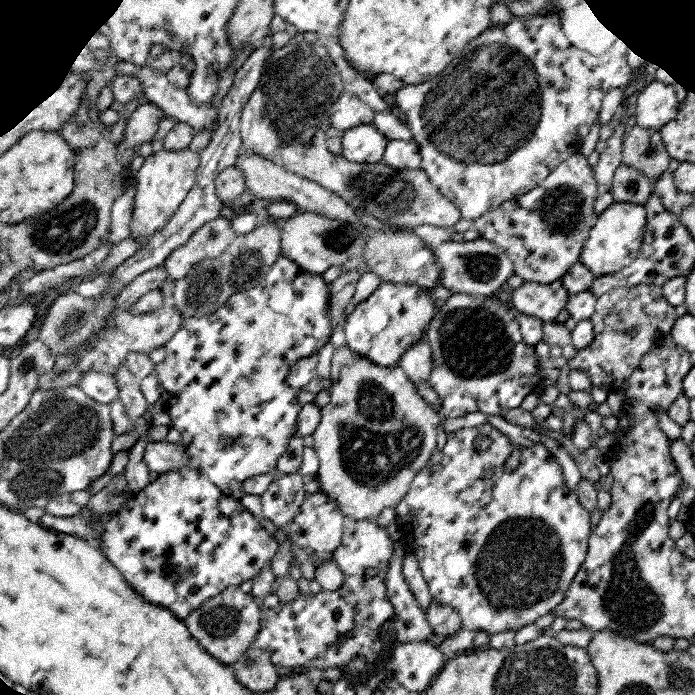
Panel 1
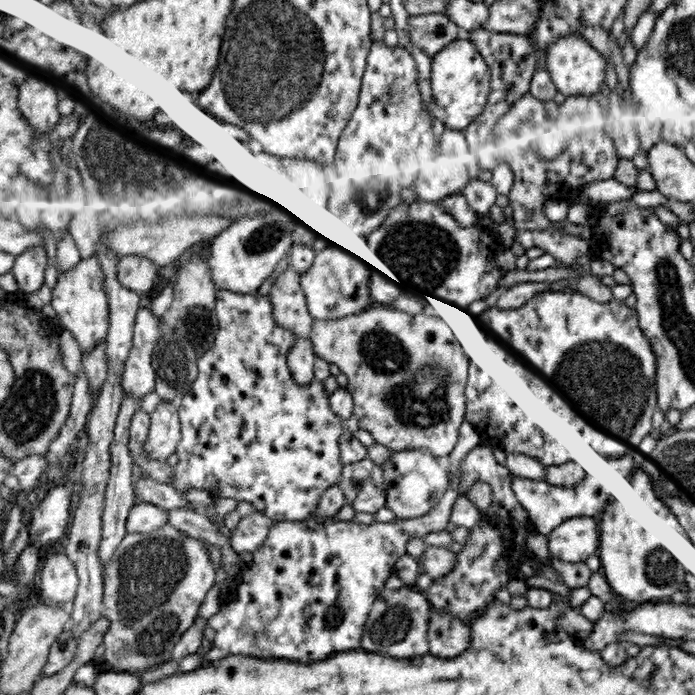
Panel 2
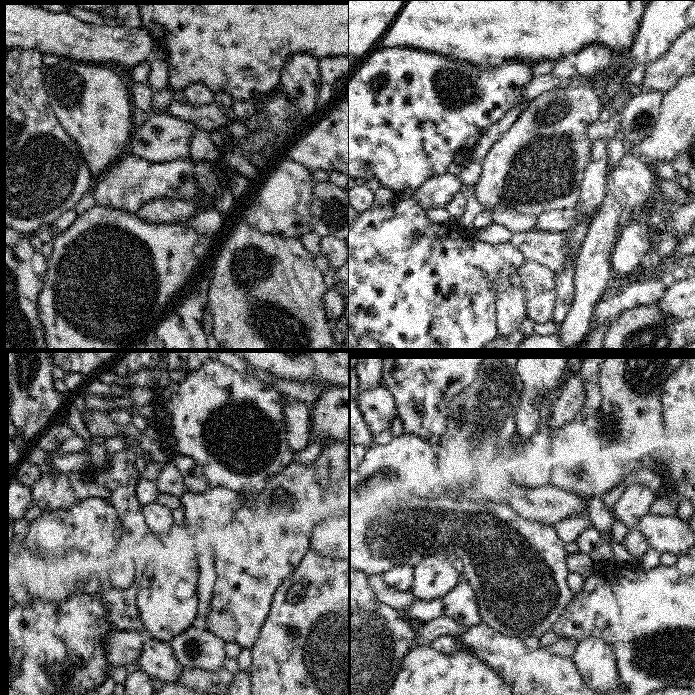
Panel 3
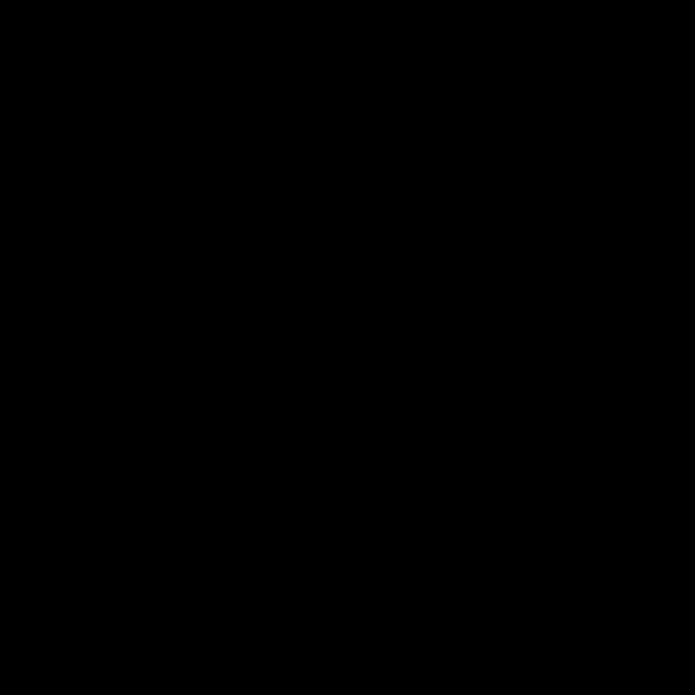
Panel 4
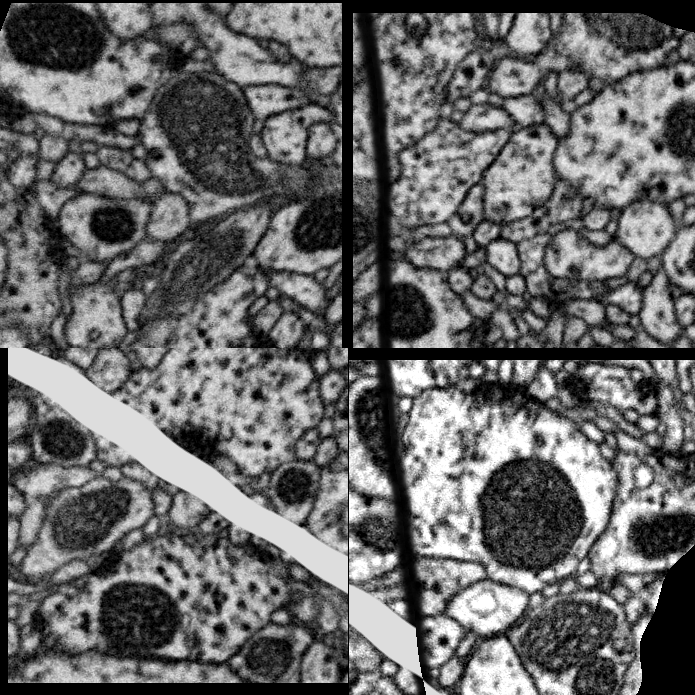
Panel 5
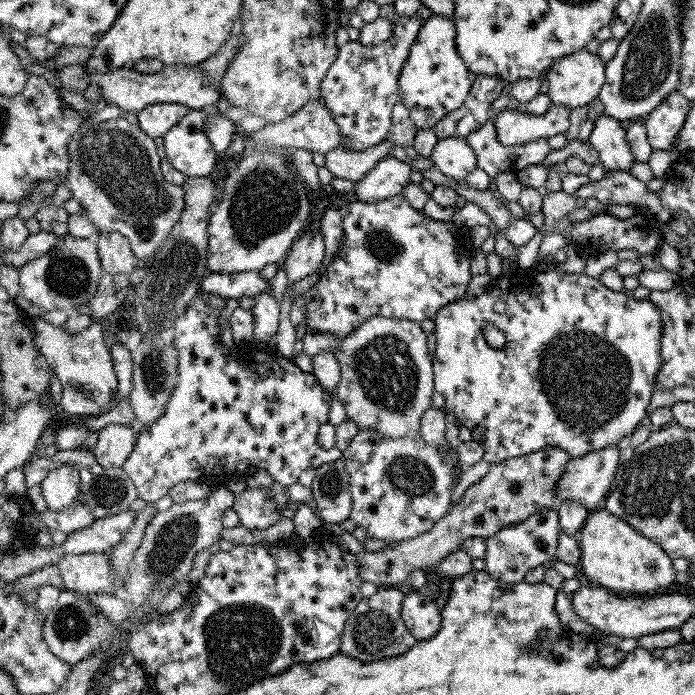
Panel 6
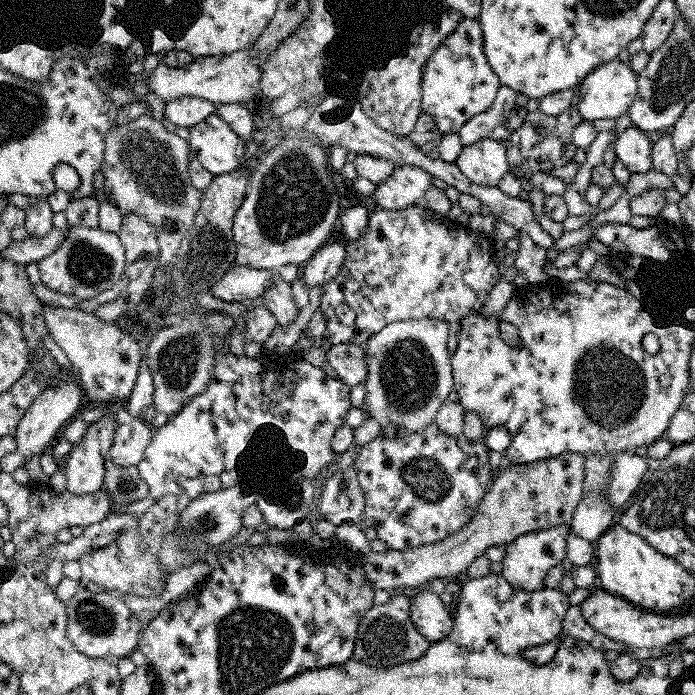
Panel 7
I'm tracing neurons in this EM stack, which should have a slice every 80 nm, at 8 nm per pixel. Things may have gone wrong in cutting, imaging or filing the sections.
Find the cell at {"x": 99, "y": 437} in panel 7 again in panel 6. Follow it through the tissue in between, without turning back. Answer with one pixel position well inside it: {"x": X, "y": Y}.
{"x": 62, "y": 486}

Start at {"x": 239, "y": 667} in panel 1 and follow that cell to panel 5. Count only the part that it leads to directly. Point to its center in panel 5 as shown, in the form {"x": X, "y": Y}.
{"x": 322, "y": 670}

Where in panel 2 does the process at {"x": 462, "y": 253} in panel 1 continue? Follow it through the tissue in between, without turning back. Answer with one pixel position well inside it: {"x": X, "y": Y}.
{"x": 361, "y": 206}

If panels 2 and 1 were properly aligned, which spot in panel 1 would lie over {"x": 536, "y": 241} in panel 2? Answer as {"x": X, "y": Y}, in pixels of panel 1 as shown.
{"x": 568, "y": 404}

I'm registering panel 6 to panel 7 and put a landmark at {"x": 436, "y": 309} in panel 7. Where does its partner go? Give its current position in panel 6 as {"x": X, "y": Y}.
{"x": 414, "y": 305}

